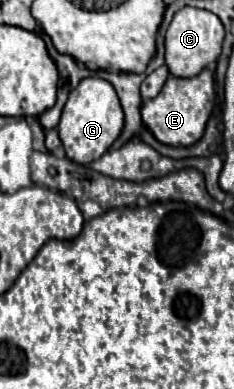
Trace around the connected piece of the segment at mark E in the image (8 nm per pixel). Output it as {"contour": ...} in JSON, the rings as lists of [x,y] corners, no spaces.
{"contour":[[[205,68],[199,76],[193,78],[175,78],[171,76],[159,96],[147,100],[141,108],[143,122],[153,132],[153,136],[169,146],[191,146],[195,144],[203,132],[205,124],[213,112],[213,100],[215,100],[215,88],[213,88],[213,72]]]}

